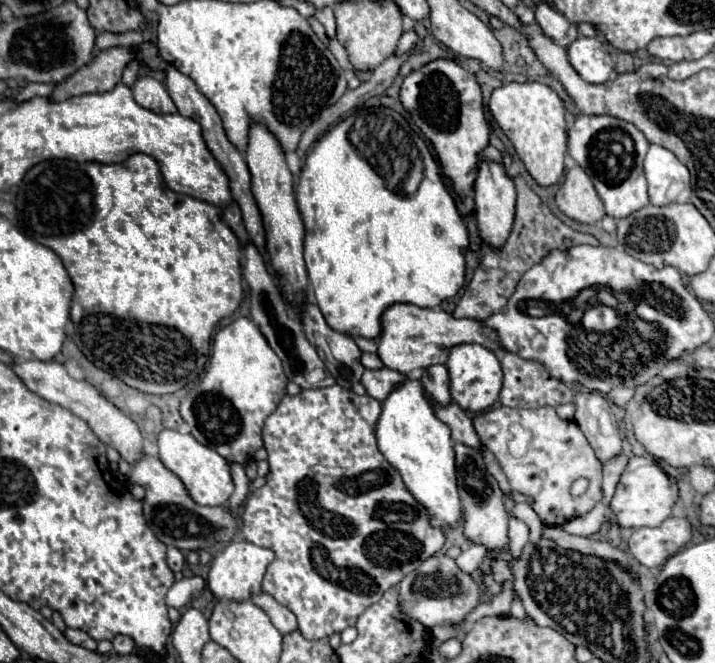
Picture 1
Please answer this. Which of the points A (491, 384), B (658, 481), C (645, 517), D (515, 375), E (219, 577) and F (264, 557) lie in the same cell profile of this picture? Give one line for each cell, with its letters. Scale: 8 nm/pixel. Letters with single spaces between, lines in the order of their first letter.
A
B C
D
E F

